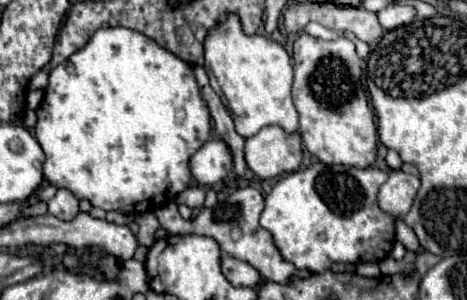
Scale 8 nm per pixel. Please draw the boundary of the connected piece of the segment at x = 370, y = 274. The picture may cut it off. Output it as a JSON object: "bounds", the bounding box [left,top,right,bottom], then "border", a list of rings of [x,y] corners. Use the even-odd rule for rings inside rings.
{"bounds":[355,262,381,278],"border":[[[373,262],[359,263],[355,271],[357,271],[359,275],[363,275],[363,277],[367,278],[381,277],[381,271],[378,263],[373,263]]]}

